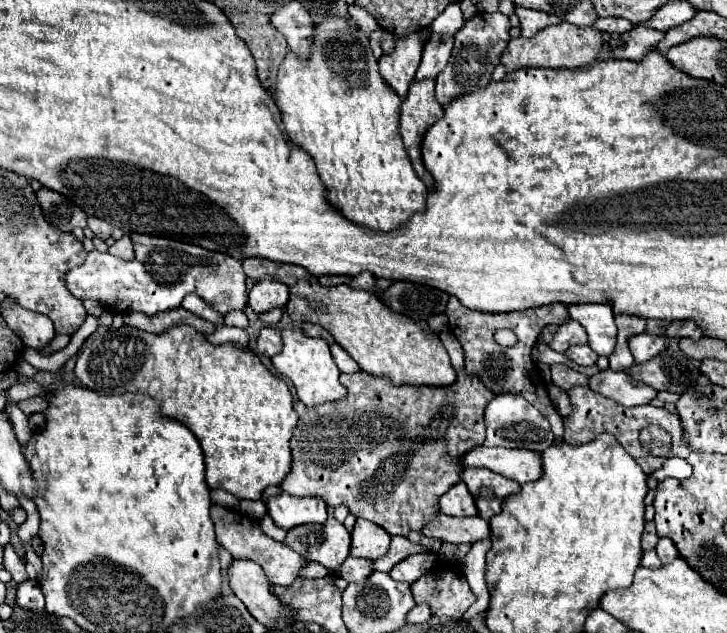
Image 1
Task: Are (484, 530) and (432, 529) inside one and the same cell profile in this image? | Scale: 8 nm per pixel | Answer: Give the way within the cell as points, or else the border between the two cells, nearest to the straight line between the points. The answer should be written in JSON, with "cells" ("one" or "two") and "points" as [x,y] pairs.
{"cells":"one","points":[[471,527]]}

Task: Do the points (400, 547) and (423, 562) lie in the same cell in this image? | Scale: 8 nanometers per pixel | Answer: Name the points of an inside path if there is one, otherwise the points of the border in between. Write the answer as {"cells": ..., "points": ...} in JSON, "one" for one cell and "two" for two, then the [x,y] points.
{"cells":"two","points":[[390,572],[398,563],[400,563],[400,561],[402,561],[402,559],[407,559],[410,555],[415,555],[419,552],[427,552]]}

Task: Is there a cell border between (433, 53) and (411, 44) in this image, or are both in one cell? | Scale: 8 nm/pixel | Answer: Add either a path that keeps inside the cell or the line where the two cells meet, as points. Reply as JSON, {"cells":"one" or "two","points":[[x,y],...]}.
{"cells":"two","points":[[414,80],[420,61],[422,60],[425,42]]}

